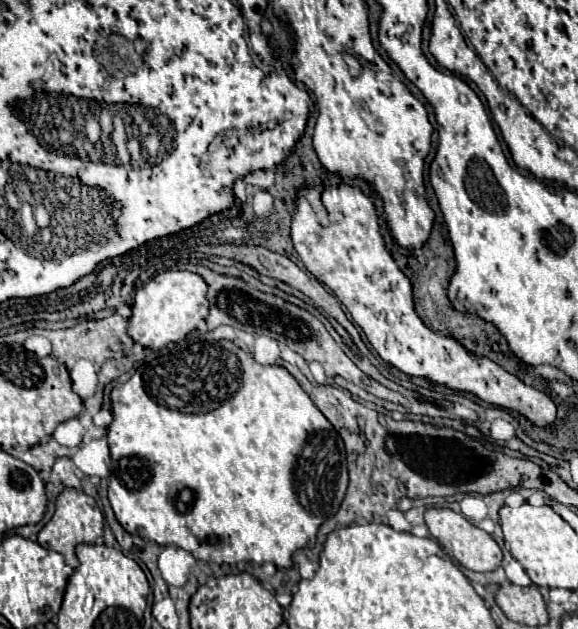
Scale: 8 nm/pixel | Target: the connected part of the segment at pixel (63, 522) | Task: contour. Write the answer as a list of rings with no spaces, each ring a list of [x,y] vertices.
[[[64,489],[56,499],[56,511],[54,511],[52,519],[38,533],[38,543],[44,549],[52,549],[52,551],[60,553],[70,567],[76,567],[78,559],[76,559],[74,547],[78,543],[96,543],[102,537],[102,531],[104,531],[104,517],[96,505],[96,501],[90,495],[86,495],[84,491]]]

